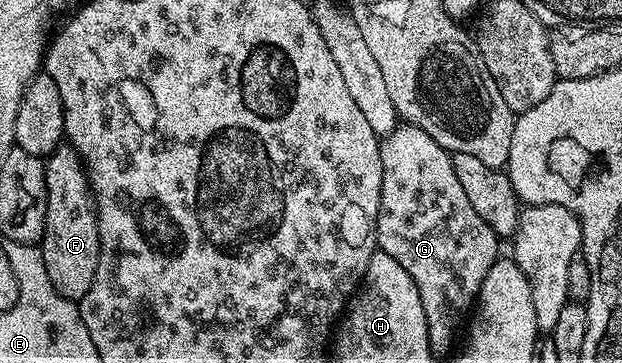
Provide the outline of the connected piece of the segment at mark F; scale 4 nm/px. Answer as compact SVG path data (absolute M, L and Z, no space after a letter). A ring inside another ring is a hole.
M61 145L44 159L44 180L46 181L46 225L44 238L38 246L46 261L46 273L50 277L50 285L62 293L62 297L79 301L94 285L94 273L98 269L100 256L100 238L98 237L98 221L96 205L91 187L88 186L88 173L83 159L70 145Z

